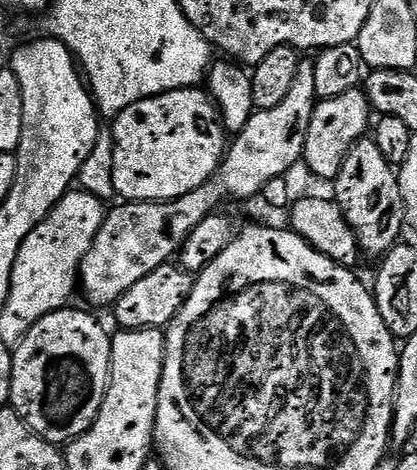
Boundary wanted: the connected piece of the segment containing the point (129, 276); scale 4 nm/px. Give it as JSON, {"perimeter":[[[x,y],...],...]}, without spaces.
{"perimeter":[[[299,62],[296,69],[296,82],[292,85],[292,90],[284,96],[284,101],[276,105],[276,109],[267,111],[255,110],[254,116],[244,125],[244,129],[233,136],[228,150],[216,172],[216,178],[210,179],[204,185],[192,189],[187,195],[180,196],[179,199],[168,199],[156,203],[139,203],[137,201],[119,202],[119,207],[111,206],[106,212],[104,225],[100,225],[100,233],[92,241],[92,249],[84,257],[80,268],[80,291],[86,294],[86,299],[90,303],[95,303],[98,307],[109,308],[136,281],[148,277],[152,269],[160,269],[164,264],[171,262],[181,252],[182,242],[204,221],[204,217],[215,214],[222,203],[222,198],[227,195],[230,199],[250,199],[261,196],[262,190],[274,178],[289,176],[289,171],[294,166],[303,162],[304,141],[308,137],[308,125],[312,125],[312,113],[314,106],[318,104],[318,94],[316,93],[316,69],[313,62]]]}

